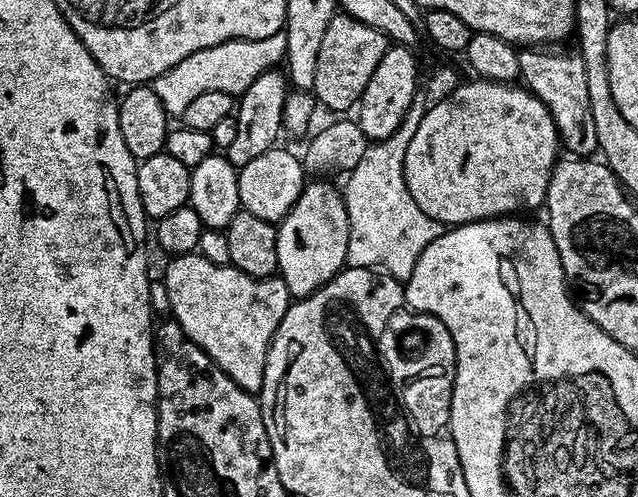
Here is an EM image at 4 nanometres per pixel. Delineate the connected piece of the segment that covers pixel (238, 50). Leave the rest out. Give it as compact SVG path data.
M284 31L271 34L267 38L258 40L228 40L217 46L207 46L207 50L195 50L188 58L183 58L171 70L159 74L159 78L151 81L155 94L159 94L159 102L163 102L163 110L170 117L181 118L188 105L199 94L212 91L222 91L234 98L259 78L259 74L276 69L285 59L287 38Z

